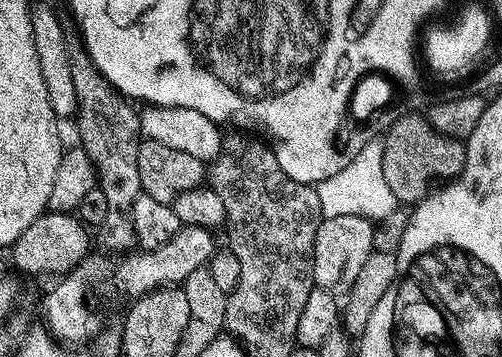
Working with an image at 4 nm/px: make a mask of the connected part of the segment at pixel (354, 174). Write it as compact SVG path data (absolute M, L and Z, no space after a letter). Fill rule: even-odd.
M369 139L354 154L352 161L346 163L346 167L342 167L342 171L338 171L338 175L330 175L330 179L321 181L315 186L321 218L358 215L377 223L391 213L397 212L398 203L394 199L390 187L386 187L386 175L382 175L383 154L383 144L379 140Z

